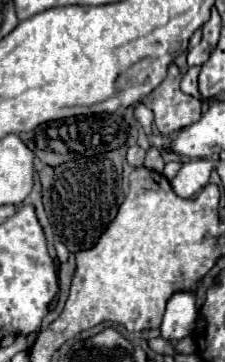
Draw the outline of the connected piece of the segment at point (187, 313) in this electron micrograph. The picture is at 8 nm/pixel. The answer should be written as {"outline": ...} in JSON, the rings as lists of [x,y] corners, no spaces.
{"outline":[[[177,292],[167,302],[167,310],[161,324],[161,336],[169,342],[179,342],[193,334],[197,318],[195,292]]]}

